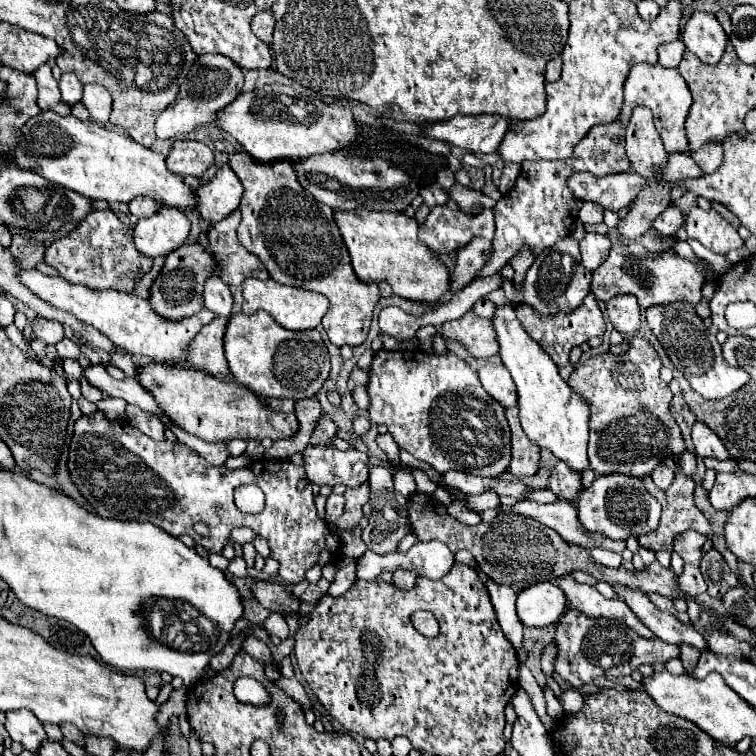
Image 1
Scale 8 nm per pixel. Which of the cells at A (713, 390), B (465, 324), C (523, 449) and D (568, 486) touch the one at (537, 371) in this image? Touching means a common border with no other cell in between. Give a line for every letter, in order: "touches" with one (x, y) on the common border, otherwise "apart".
A: apart
B: touches (495, 335)
C: touches (524, 430)
D: touches (569, 466)

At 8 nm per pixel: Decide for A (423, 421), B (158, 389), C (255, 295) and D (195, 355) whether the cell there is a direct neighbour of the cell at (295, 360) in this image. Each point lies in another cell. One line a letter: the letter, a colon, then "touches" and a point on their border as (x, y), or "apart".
A: apart
B: touches (249, 389)
C: touches (276, 321)
D: touches (223, 346)

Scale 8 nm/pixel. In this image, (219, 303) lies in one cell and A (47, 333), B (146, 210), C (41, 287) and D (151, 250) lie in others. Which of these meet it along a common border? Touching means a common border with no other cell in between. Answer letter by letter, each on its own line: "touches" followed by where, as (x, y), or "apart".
A: apart
B: apart
C: touches (210, 310)
D: apart

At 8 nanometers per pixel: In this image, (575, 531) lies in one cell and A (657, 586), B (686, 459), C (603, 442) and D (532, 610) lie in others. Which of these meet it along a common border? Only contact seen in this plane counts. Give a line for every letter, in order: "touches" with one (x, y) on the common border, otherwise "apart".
A: touches (551, 528)
B: apart
C: apart
D: apart

